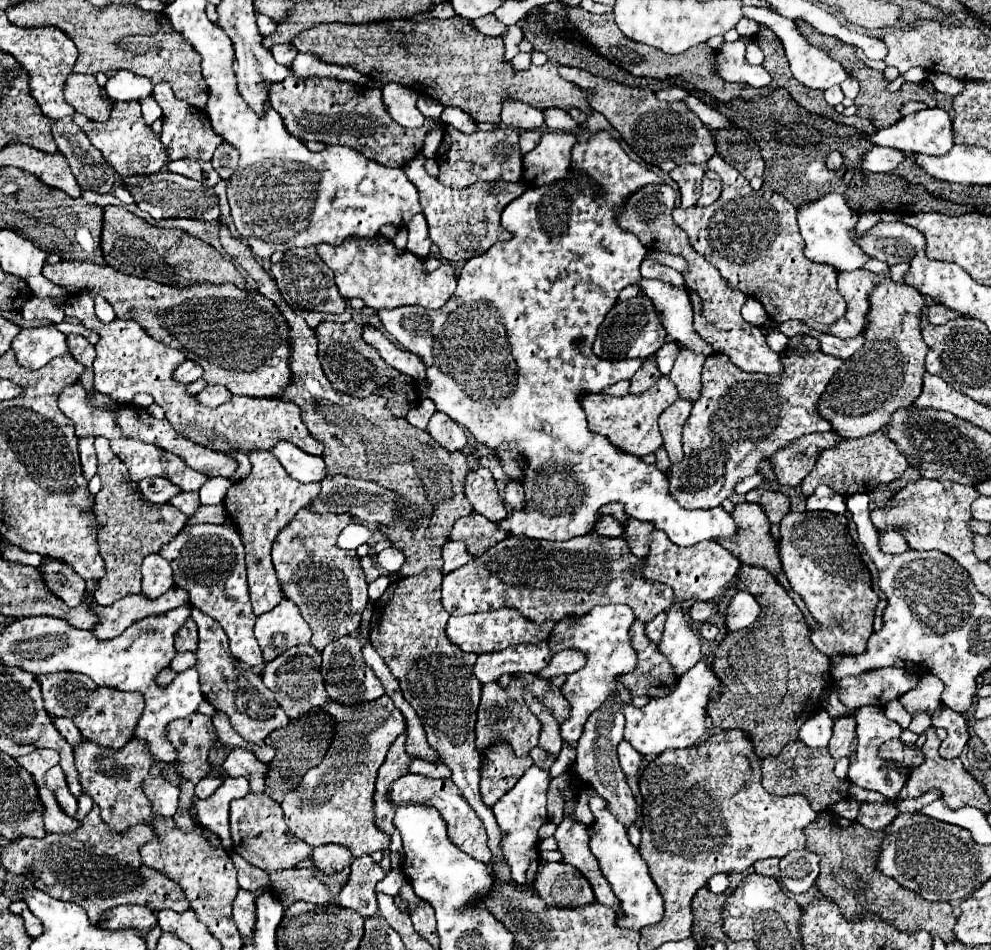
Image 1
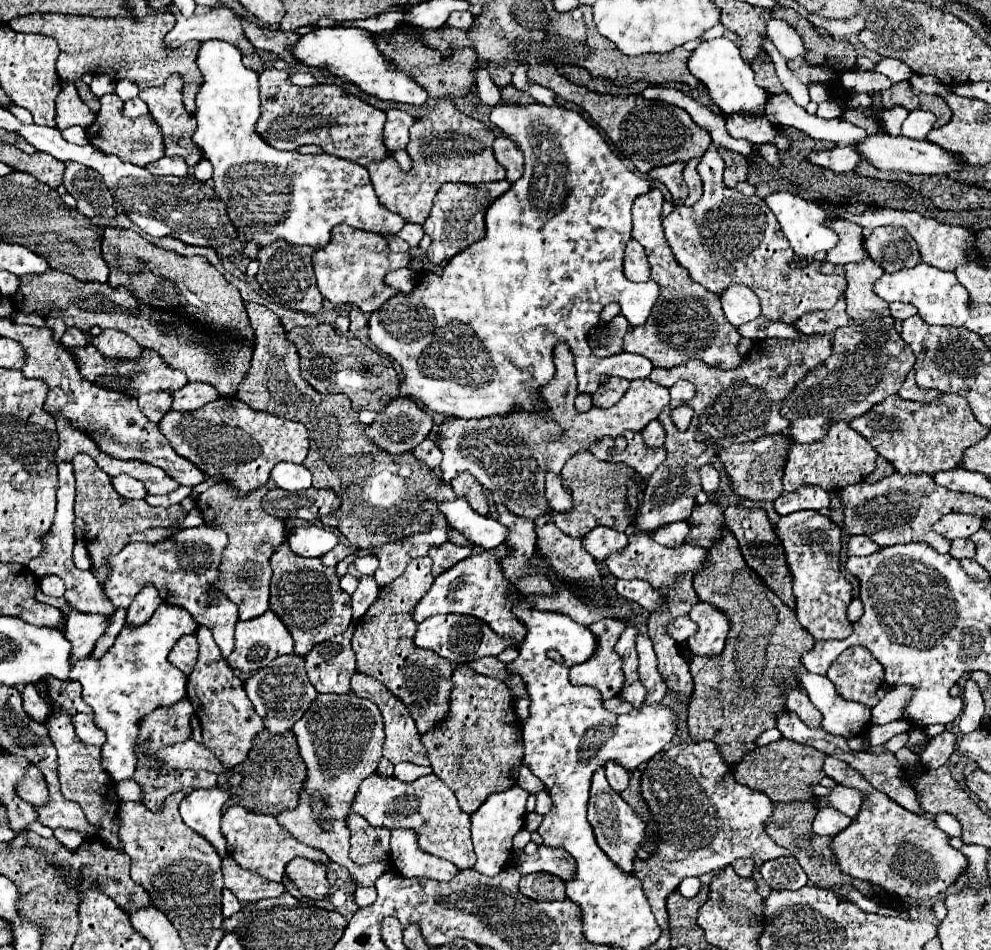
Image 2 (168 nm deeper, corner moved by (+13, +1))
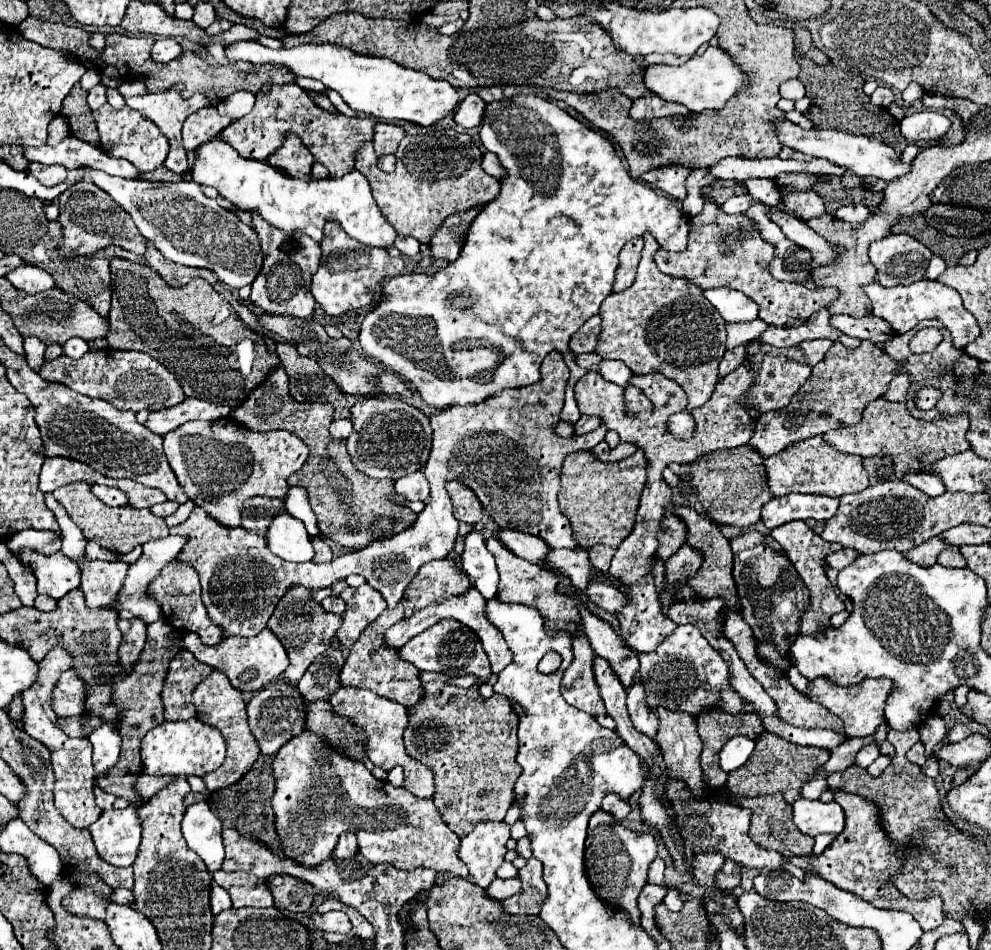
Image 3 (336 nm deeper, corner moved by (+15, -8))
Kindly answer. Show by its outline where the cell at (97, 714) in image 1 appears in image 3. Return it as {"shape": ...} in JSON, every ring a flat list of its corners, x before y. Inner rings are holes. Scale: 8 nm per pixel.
{"shape":[[65,671,51,695,51,707,59,717,79,715,85,709,85,687,73,671]]}

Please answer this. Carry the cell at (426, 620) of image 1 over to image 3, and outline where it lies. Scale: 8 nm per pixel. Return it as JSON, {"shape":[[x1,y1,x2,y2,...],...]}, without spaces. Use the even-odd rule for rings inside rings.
{"shape":[[401,601,395,609,385,609,357,639,357,643,351,647,349,657,341,669,341,687,359,687,369,689,381,697,393,699,405,707,415,705,423,697,421,681,419,681,419,669,413,663,407,663,399,657,399,651,385,649,383,647,383,633,389,625,403,619,403,603]]}

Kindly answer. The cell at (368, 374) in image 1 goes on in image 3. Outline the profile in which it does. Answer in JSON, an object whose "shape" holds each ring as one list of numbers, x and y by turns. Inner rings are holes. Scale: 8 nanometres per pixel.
{"shape":[[279,343,277,345,277,355,279,355,279,361,281,365,285,367,287,371,287,377,289,377,289,395,299,401,299,403,329,403,333,405,335,413,333,413,333,419,347,419,349,417,349,409,357,403,357,401,363,401,367,397,359,397,359,395,343,395,335,383,323,373,323,369,309,357,301,357,297,355,297,349,289,343]]}

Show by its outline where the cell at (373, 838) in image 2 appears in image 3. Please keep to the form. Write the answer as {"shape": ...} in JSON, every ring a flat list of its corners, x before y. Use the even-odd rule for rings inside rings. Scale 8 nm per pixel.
{"shape":[[343,833,341,837,339,837,339,843,337,843,337,847,335,847,335,853,333,853,333,857,335,859,355,859,355,855,357,855,357,837,353,835,353,833]]}

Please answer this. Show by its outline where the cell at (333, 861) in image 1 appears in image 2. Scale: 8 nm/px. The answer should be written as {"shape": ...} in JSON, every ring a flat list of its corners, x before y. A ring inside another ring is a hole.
{"shape":[[295,858,287,864,285,874,299,886,301,894,311,900,325,900,329,898,329,882,325,878,327,866,315,860]]}

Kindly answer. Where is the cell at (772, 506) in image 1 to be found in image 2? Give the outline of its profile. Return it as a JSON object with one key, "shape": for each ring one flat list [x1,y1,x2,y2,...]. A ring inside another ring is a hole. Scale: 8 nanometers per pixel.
{"shape":[[731,504,725,508,725,520,729,530,735,534,735,538,739,540,743,558,747,560,747,564,765,580,765,584,789,606,795,608,795,598,791,592,791,574,789,568,785,564,785,556,783,556,783,546,777,538,777,534,773,532,773,526,767,518,767,512,763,508,747,508,747,506,739,506,739,504]]}

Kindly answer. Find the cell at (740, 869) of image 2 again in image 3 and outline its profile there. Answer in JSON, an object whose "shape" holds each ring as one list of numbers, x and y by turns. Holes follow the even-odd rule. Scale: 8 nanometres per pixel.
{"shape":[[727,861,723,863,723,867,719,869,717,877,715,877,715,887,717,889,733,889,733,887,739,887,739,881,741,881,741,869,735,861]]}

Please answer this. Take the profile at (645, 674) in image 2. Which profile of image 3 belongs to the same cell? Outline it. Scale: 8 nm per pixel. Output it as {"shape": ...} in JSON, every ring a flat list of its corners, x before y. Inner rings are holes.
{"shape":[[635,681,629,689,629,695,627,695,627,711,629,711,629,717,635,725,635,729,647,737,655,737,657,733,657,727,659,727,659,719,655,715,655,711,651,711,645,703,645,691,641,687,639,681]]}

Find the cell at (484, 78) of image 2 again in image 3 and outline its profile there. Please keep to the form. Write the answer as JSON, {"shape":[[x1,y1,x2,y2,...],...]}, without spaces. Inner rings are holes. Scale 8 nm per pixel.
{"shape":[[473,91,461,101,457,113,453,115,453,121,463,127,463,129,471,129,477,127,481,123,481,115,485,111,485,101,479,99,479,95,475,95]]}

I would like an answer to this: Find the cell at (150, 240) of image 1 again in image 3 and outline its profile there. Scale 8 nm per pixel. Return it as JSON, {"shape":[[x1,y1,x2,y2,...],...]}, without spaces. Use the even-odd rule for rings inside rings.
{"shape":[[111,259,111,279,111,331,105,337,109,347,119,351,149,353,155,361,161,361,161,365,165,365,177,377,187,397,197,397,235,409,245,401,245,397,249,397,249,391,253,391,267,379,269,371,277,369,279,357,275,353,273,339,249,331,235,315,229,301,223,295,219,295,205,279,193,279,189,285,173,289,153,269,129,263,125,259]]}

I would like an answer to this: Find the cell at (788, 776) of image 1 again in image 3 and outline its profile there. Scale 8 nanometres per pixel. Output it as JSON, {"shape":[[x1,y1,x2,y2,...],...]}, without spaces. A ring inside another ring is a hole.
{"shape":[[763,733,761,737,755,739,755,749,741,765,741,769,731,771,727,779,727,789,731,793,737,793,741,797,757,797,757,795,771,795,771,793,783,793,785,801,793,805,799,799,799,789,803,781,807,781,813,773,817,773,829,759,829,751,817,749,817,747,803,747,803,745,793,745,773,733]]}

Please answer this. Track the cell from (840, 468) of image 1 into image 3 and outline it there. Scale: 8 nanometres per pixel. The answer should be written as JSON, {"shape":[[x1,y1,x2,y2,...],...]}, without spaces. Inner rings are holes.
{"shape":[[821,435,797,441,777,455,763,461,767,471,767,485,773,497,783,497,787,493,817,493,827,497,841,497,847,493,859,493,869,487,869,477,863,469,863,461,857,455,845,455,823,441]]}

